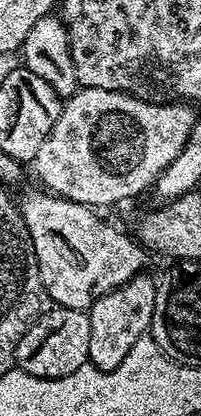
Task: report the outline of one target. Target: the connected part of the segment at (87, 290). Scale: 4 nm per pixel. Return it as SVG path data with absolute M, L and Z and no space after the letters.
M46 190L27 191L17 206L37 257L39 276L52 304L70 310L87 311L95 300L140 274L149 258L142 243L98 219L84 203L56 197Z

